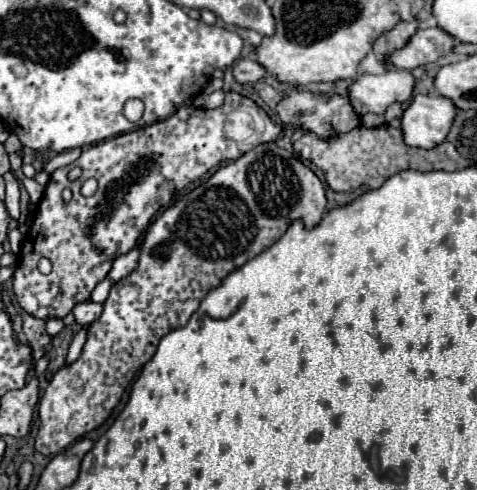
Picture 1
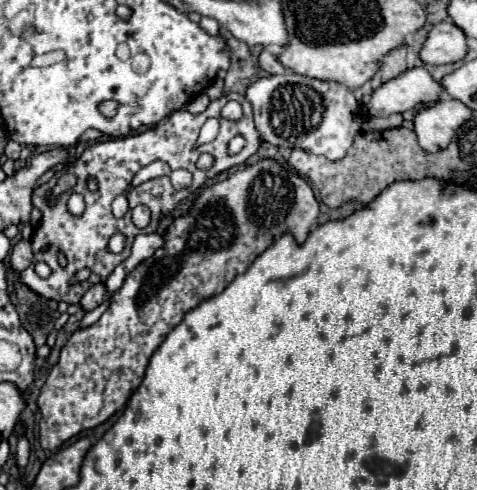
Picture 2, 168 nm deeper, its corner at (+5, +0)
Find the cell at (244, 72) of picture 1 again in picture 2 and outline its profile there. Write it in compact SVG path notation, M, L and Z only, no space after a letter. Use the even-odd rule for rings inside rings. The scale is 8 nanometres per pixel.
M264 50L258 60L260 60L260 68L266 70L266 72L270 72L270 74L284 74L286 72L286 68L280 64L278 56L272 54L272 52L268 52L268 50Z

